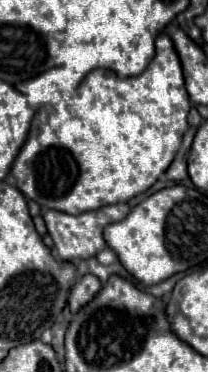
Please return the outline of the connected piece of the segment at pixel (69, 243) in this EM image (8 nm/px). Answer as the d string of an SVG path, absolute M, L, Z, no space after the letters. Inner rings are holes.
M113 204L113 206L103 206L99 210L83 212L83 214L77 214L77 216L63 214L63 212L57 212L57 210L45 210L43 220L45 220L49 236L53 238L57 254L67 262L77 262L77 260L85 260L85 258L91 258L91 256L99 254L105 248L103 228L111 222L123 220L127 214L129 214L127 204Z

